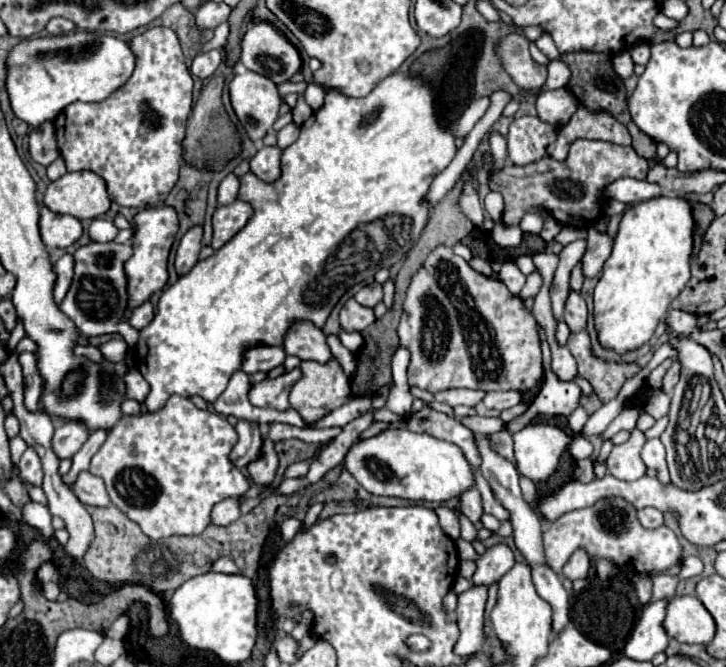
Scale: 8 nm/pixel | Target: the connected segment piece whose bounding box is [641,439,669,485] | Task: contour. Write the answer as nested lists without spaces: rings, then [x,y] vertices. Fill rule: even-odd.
[[[647,439],[647,443],[643,445],[643,451],[641,451],[641,457],[643,457],[643,463],[647,467],[657,469],[657,479],[667,485],[669,471],[667,471],[667,465],[665,465],[665,447],[663,447],[663,443],[659,439]]]

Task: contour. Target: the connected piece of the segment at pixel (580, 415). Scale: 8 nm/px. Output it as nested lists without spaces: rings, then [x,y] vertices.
[[[583,407],[575,409],[575,411],[569,415],[567,421],[569,421],[569,429],[571,429],[573,433],[581,433],[581,429],[583,429],[583,425],[585,425],[585,421],[587,421],[585,409],[583,409]]]

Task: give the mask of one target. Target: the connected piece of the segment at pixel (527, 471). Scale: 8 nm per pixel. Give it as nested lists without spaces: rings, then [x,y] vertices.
[[[531,423],[519,433],[515,433],[513,439],[515,439],[515,459],[519,465],[519,471],[533,481],[545,481],[549,475],[553,475],[553,471],[557,469],[559,457],[566,449],[576,460],[589,459],[593,452],[593,446],[587,438],[583,436],[572,438],[557,425],[549,425],[549,423]]]

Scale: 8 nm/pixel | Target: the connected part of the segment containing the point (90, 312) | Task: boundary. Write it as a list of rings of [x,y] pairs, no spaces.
[[[115,241],[111,243],[89,243],[83,245],[75,251],[75,277],[73,283],[59,305],[61,313],[65,313],[75,327],[89,337],[97,335],[107,335],[107,333],[119,333],[123,339],[133,347],[139,339],[139,333],[129,327],[129,323],[119,323],[121,315],[125,313],[125,303],[127,303],[127,287],[125,287],[125,271],[123,263],[129,259],[133,253],[131,245],[119,245]]]

